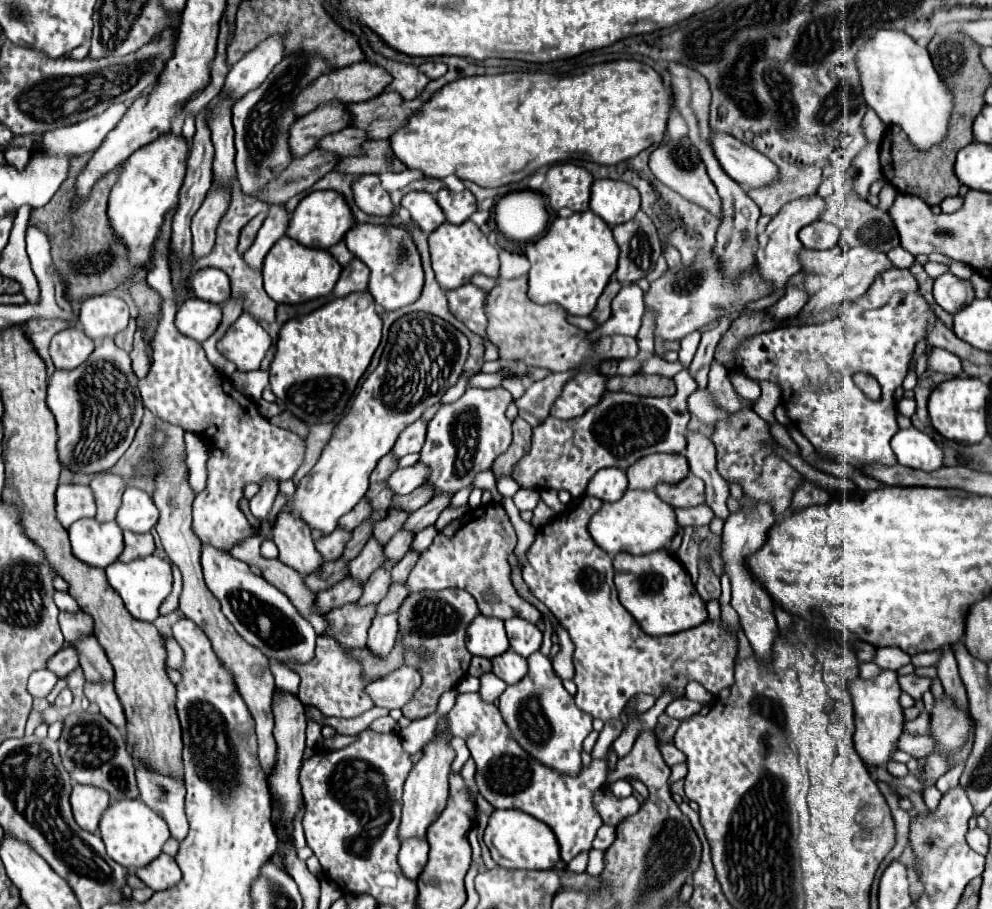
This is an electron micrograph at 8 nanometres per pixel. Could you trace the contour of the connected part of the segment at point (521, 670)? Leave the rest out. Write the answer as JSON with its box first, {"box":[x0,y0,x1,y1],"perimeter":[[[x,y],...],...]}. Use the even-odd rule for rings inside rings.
{"box":[491,650,527,684],"perimeter":[[[509,650],[503,656],[493,658],[491,662],[493,662],[493,674],[505,680],[507,684],[515,684],[527,674],[527,660],[517,652]]]}

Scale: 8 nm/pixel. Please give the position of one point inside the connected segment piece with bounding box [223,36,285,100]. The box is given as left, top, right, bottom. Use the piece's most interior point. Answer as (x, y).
(247, 74)

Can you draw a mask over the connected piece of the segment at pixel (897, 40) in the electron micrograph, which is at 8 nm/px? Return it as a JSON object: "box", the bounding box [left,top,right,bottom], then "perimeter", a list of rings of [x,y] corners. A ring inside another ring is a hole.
{"box":[857,30,953,152],"perimeter":[[[879,30],[857,54],[863,98],[885,124],[899,126],[921,152],[931,150],[947,136],[953,96],[933,68],[927,48],[901,30]]]}

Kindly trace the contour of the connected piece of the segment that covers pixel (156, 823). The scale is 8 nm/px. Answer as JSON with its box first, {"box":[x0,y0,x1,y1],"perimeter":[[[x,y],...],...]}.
{"box":[99,798,169,872],"perimeter":[[[139,798],[135,800],[117,800],[107,806],[99,820],[99,836],[105,842],[107,854],[123,864],[129,872],[135,872],[135,868],[147,866],[151,860],[155,860],[161,854],[163,844],[169,840],[169,828],[163,818],[159,818],[151,808],[147,808]]]}

